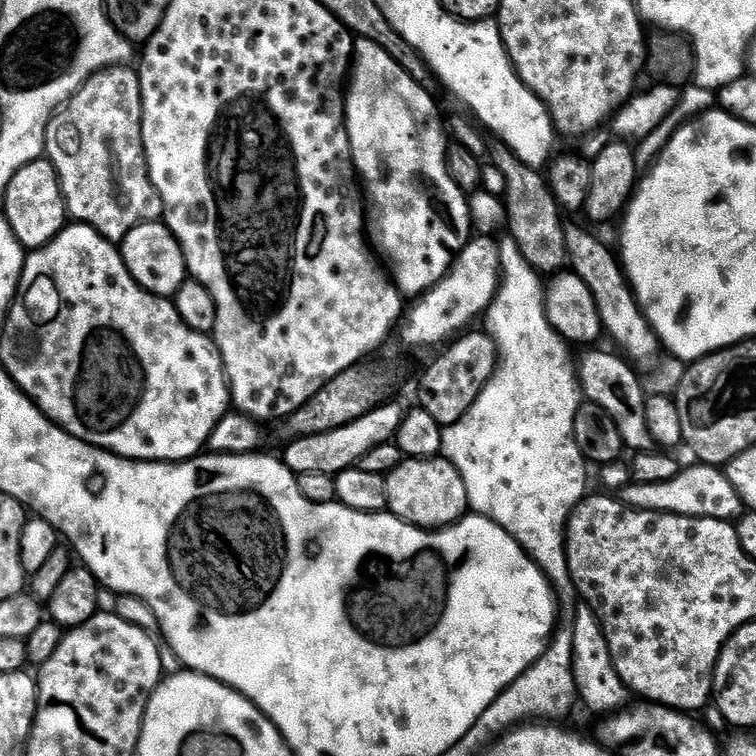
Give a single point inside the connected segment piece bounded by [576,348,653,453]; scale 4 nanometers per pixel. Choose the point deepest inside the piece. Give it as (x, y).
(607, 380)

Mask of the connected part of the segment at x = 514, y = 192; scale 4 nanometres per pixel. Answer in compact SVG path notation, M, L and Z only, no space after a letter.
M497 147L494 163L498 170L502 170L502 178L506 178L506 190L502 197L506 213L506 228L518 242L518 250L526 262L541 274L555 274L568 264L566 250L566 224L560 221L562 209L556 203L547 179L537 169L526 166L508 148Z

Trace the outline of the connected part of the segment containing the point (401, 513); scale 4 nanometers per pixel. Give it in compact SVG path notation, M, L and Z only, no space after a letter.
M431 456L428 460L405 458L385 476L370 474L359 466L348 468L336 477L336 500L359 512L383 512L387 509L405 524L429 530L455 524L464 519L470 508L462 474L458 474L449 460L440 456Z

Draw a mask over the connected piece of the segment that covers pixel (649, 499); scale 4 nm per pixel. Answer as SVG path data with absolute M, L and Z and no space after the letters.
M692 462L692 465L681 467L680 472L670 482L635 482L623 488L618 494L629 508L637 508L643 512L669 512L679 516L697 516L698 518L714 518L715 520L735 521L742 512L742 501L738 490L730 482L727 471L715 464Z

